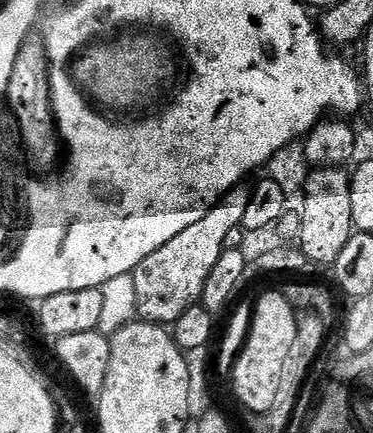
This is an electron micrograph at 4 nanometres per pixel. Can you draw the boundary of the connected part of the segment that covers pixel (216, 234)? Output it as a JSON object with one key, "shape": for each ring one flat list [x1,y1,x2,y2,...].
{"shape":[[238,183,207,211,207,215,203,215,203,219,199,219,199,223,191,223,191,227,175,235,171,243,163,243,163,247,151,251,151,255,147,255,147,259,133,270,137,312,144,320,169,327,179,319,179,315,183,315,183,311,200,302,203,287,207,287,207,279,211,271,215,271,219,255,226,250,228,233,243,223,250,192,248,184]]}

